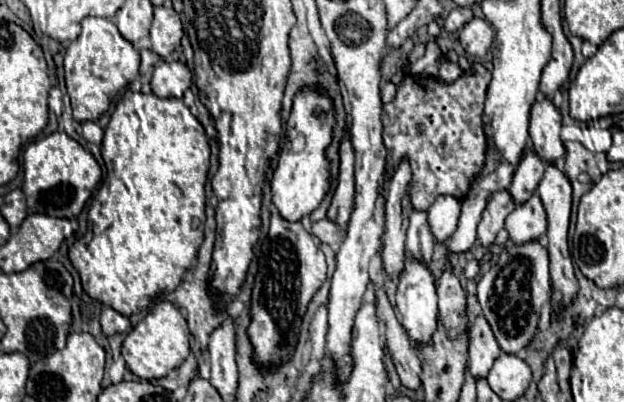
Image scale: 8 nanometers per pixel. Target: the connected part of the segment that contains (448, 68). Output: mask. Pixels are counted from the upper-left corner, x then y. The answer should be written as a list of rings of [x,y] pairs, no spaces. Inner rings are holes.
[[[442,57],[438,77],[440,77],[442,81],[454,81],[454,79],[456,79],[456,77],[460,77],[460,75],[462,75],[460,65],[458,65],[458,63],[452,63],[452,61],[450,61],[450,59],[446,59],[446,57]]]

